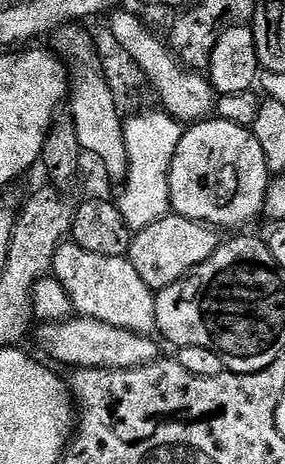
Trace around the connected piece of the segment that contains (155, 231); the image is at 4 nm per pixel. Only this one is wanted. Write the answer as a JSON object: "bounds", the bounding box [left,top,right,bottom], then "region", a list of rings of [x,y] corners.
{"bounds":[128,216,220,292],"region":[[[167,216],[131,237],[128,261],[140,280],[144,280],[150,290],[157,292],[168,288],[173,282],[179,282],[197,266],[210,261],[220,245],[220,238],[214,234],[217,233],[213,229],[189,222],[187,218]]]}

